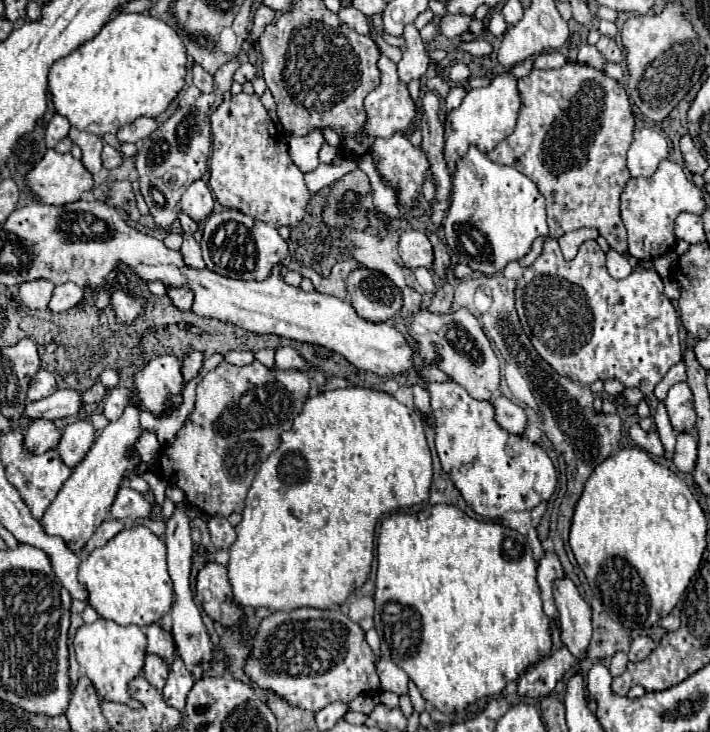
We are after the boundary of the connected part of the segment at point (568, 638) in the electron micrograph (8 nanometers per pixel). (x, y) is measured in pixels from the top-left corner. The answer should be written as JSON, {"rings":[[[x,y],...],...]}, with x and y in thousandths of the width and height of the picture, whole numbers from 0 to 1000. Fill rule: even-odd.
{"rings":[[[800,787],[780,792],[780,820],[789,836],[792,877],[820,902],[825,893],[825,820]]]}

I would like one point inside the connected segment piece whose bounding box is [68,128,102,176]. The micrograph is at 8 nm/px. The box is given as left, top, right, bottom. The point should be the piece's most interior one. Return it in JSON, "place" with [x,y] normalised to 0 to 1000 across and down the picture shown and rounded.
{"place":[128,198]}

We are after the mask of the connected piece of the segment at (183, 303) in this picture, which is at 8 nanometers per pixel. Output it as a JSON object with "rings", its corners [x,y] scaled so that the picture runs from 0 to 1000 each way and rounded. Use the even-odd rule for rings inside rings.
{"rings":[[[259,391],[256,393],[239,393],[237,395],[237,404],[242,407],[245,418],[254,421],[254,423],[268,423],[270,421],[270,396],[262,396]]]}

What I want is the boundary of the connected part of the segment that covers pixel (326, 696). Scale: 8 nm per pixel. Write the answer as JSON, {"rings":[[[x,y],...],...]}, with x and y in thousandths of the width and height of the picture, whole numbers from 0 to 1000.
{"rings":[[[420,831],[411,836],[383,836],[369,844],[361,869],[352,874],[355,891],[346,899],[344,918],[346,923],[369,943],[377,943],[400,954],[408,964],[445,973],[465,959],[496,959],[513,945],[534,945],[535,932],[530,921],[530,896],[515,877],[515,863],[496,850],[479,831],[445,833],[445,831]]]}

